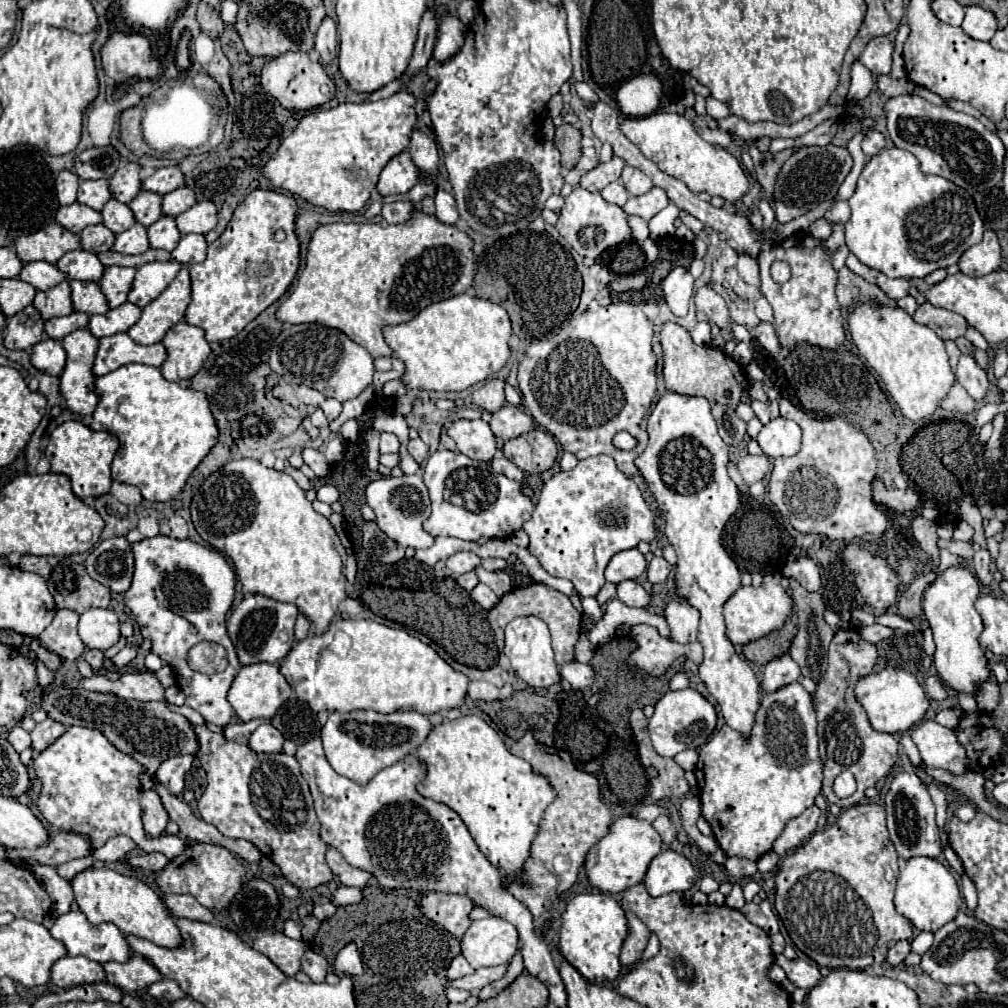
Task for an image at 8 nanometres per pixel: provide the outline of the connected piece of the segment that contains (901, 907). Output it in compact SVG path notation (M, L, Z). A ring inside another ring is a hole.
M911 858L901 864L901 874L895 890L895 910L905 916L917 930L937 932L947 922L955 920L963 906L963 896L959 892L955 876L933 858Z

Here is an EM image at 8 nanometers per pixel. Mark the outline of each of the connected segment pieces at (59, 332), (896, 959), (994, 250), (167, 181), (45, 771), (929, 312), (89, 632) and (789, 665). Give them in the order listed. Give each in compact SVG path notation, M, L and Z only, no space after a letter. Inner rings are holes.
M73 312L69 316L61 316L61 318L51 318L45 322L45 332L49 338L55 340L63 340L67 334L79 330L79 328L87 328L89 324L89 314L83 312Z
M909 940L897 942L897 944L895 944L895 946L889 950L889 954L887 954L887 962L889 962L891 966L899 966L899 964L903 964L905 956L909 954L909 950L911 950Z
M987 230L983 240L971 246L959 258L959 268L967 276L985 276L989 272L995 272L999 266L1001 266L1001 246L993 230Z
M179 166L159 168L153 176L149 176L143 182L145 190L157 192L157 194L169 194L169 192L181 188L181 186L185 186L185 178L183 178L183 172L181 172Z
M69 726L67 732L55 740L55 744L51 744L47 750L37 752L33 756L33 766L35 766L35 774L41 778L43 788L41 788L41 796L39 796L39 812L43 814L43 818L57 830L63 832L77 832L77 834L85 834L93 840L93 846L99 848L103 846L109 838L113 836L129 836L135 840L135 844L143 850L143 852L161 852L165 854L169 860L173 860L175 856L179 856L183 852L183 848L187 846L187 842L179 836L169 836L165 834L165 838L149 838L145 836L143 824L141 824L141 816L139 816L139 792L141 792L141 784L139 784L139 776L143 772L143 766L129 754L117 750L101 730L93 730L93 728L83 728L83 726Z
M929 302L919 306L915 310L913 318L915 318L915 322L929 326L943 340L955 340L955 338L963 336L967 330L967 326L965 326L967 322L963 316L959 316L951 310L945 310L945 308L937 308Z
M89 608L81 614L79 636L89 648L107 650L119 642L119 618L109 608Z
M785 654L781 658L771 660L769 664L763 666L763 680L761 680L761 692L763 694L771 694L777 692L779 688L797 682L799 680L799 666L797 662Z

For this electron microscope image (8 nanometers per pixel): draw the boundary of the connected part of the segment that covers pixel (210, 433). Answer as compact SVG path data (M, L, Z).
M125 364L97 378L97 394L101 400L91 428L107 430L121 442L113 460L113 480L137 486L149 502L173 500L219 440L207 394L181 388L177 382L165 380L161 368L145 364Z

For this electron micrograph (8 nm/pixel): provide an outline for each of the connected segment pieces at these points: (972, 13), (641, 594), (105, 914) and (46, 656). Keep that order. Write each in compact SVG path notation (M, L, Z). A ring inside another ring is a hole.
M969 6L969 8L965 8L965 20L963 20L961 28L973 40L987 42L997 32L997 20L991 12L985 12L983 8L977 8L977 6Z
M623 580L617 584L617 598L633 608L645 608L649 604L649 594L635 580Z
M89 868L77 874L71 880L71 886L75 892L75 902L79 904L81 912L87 916L91 924L111 922L123 934L145 938L157 946L165 946L165 948L181 946L183 938L175 924L173 912L167 908L163 898L153 888L149 888L143 880L135 876L123 876L109 868Z
M33 638L31 648L33 648L36 657L42 661L51 672L56 672L60 669L62 664L61 657L47 650L37 638Z

